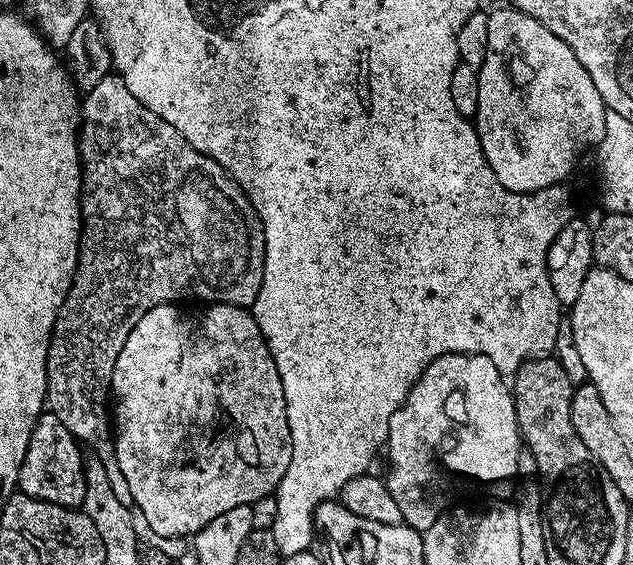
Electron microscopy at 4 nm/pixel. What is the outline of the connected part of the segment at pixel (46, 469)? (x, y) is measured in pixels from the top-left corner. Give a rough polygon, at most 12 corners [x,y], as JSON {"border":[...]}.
{"border":[[45,410],[29,434],[18,491],[79,508],[85,452]]}

